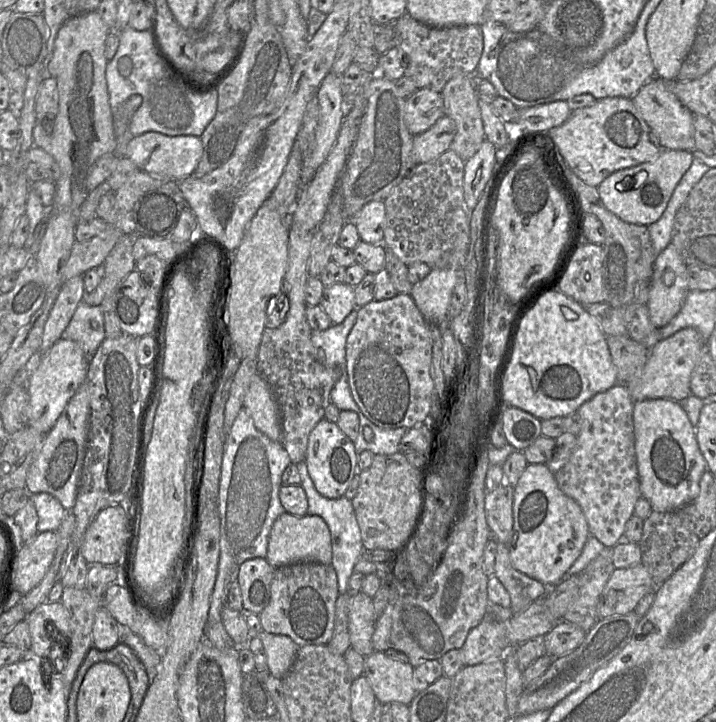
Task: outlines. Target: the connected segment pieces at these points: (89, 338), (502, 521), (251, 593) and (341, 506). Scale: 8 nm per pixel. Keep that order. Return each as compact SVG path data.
M83 299L62 338L76 341L87 355L93 355L106 338L102 304L90 306Z
M490 464L485 479L485 513L487 524L492 533L491 539L508 543L513 531L513 496L514 487L509 483L502 465Z
M251 558L240 566L237 581L246 612L259 615L268 605L274 572L266 558Z
M305 462L299 463L298 470L301 476L301 486L304 489L308 499L307 513L311 515L318 515L323 518L330 529L332 538L331 565L334 567L337 573L339 592L340 594L345 593L349 591L349 580L353 574L353 568L357 560L362 556L364 552L361 531L356 519L352 499L345 496L337 499L330 499L323 496L315 488Z

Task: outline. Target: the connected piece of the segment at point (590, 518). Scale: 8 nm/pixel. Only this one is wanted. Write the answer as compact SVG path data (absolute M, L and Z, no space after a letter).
M618 382L584 402L577 409L581 417L581 429L576 435L575 448L568 462L554 473L559 488L580 505L588 522L589 533L605 547L613 548L624 539L626 523L634 514L635 504L642 495L635 454L633 407L634 401L628 386Z

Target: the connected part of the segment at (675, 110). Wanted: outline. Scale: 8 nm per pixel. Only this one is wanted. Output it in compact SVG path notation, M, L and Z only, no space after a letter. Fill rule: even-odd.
M650 79L632 98L639 114L652 129L662 149L695 151L693 115L678 98L667 89L664 80Z

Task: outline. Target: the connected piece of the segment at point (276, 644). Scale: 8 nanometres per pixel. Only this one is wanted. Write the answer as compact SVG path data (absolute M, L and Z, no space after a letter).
M249 630L248 639L258 637L267 654L268 671L277 678L283 678L290 670L300 648L289 636L272 634L261 630Z

